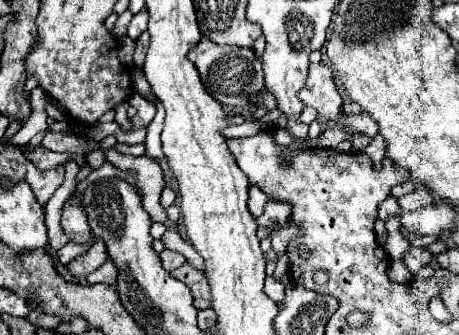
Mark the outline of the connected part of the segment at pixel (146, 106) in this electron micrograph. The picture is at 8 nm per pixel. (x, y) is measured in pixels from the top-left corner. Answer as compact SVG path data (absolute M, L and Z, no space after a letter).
M132 92L132 96L128 98L128 102L130 102L130 106L134 106L134 108L138 110L136 116L132 118L132 128L134 128L134 130L146 128L146 126L150 124L150 120L154 118L154 114L156 114L154 104L152 104L148 98L140 96L138 92Z

